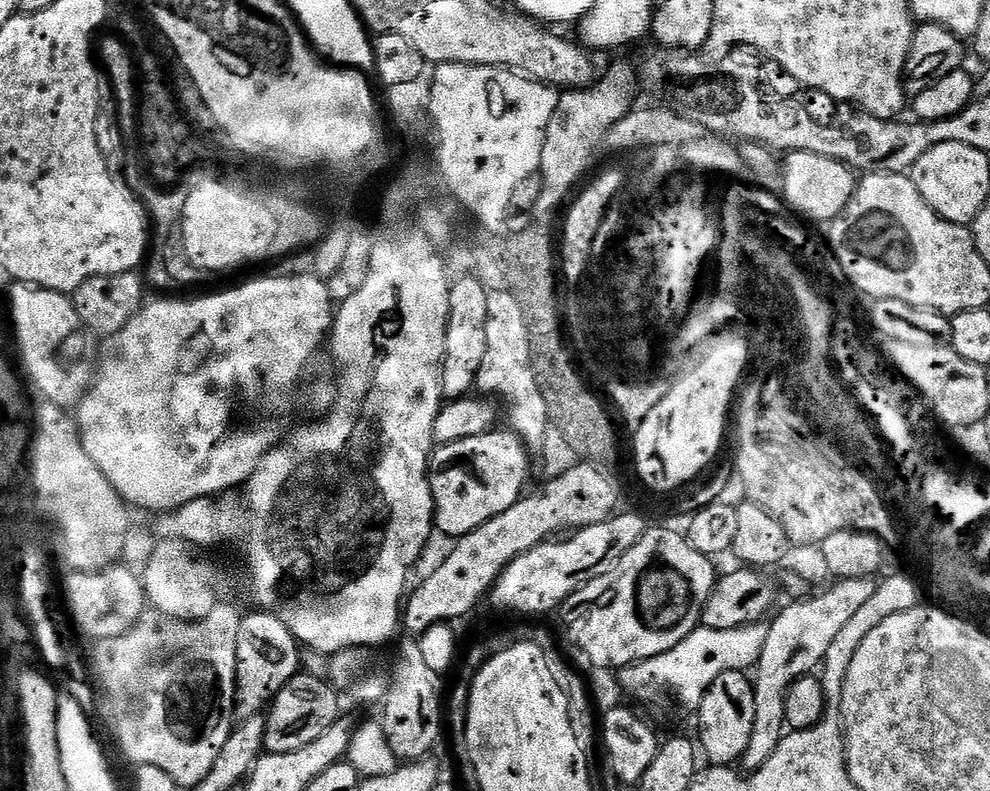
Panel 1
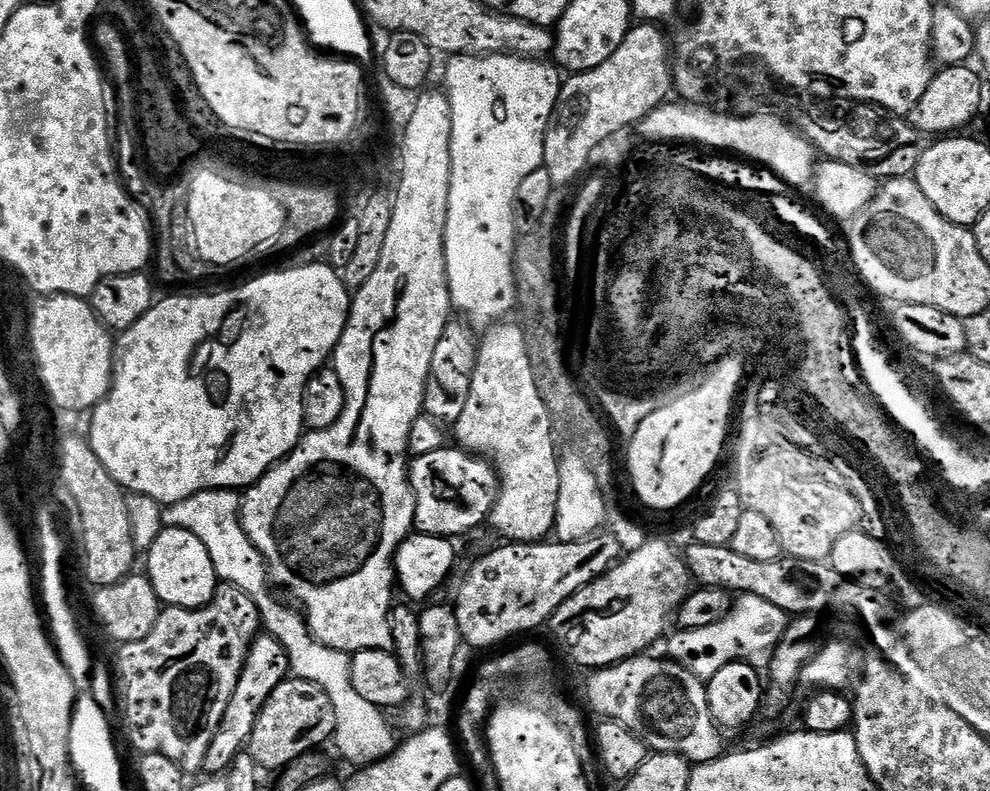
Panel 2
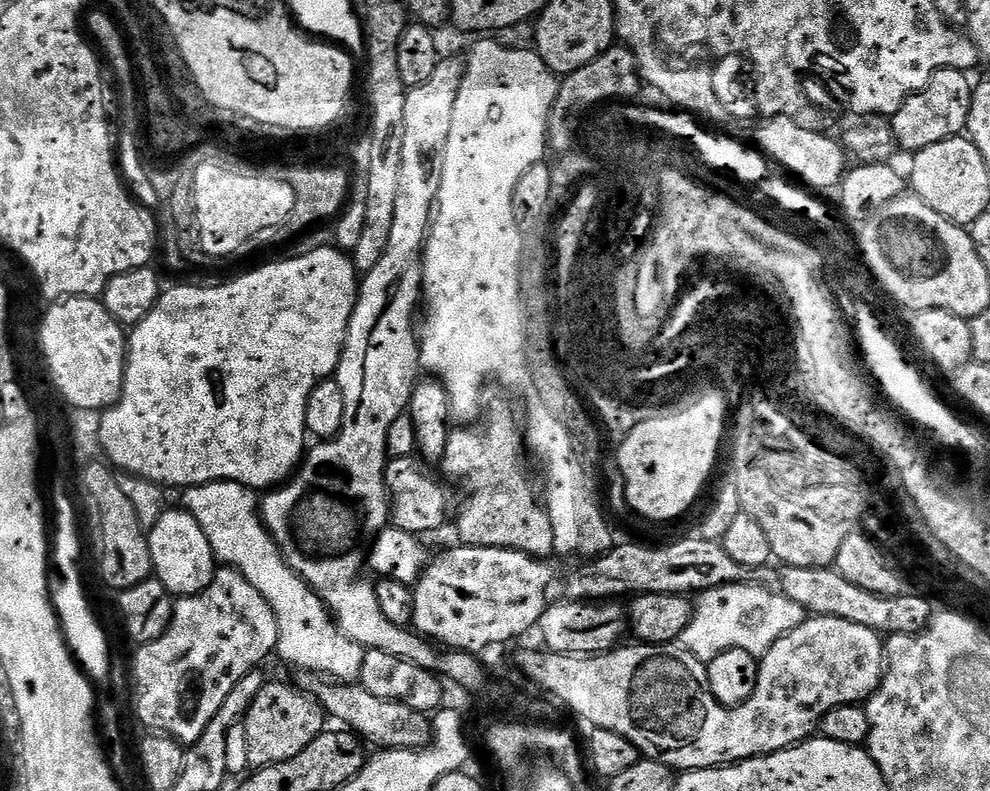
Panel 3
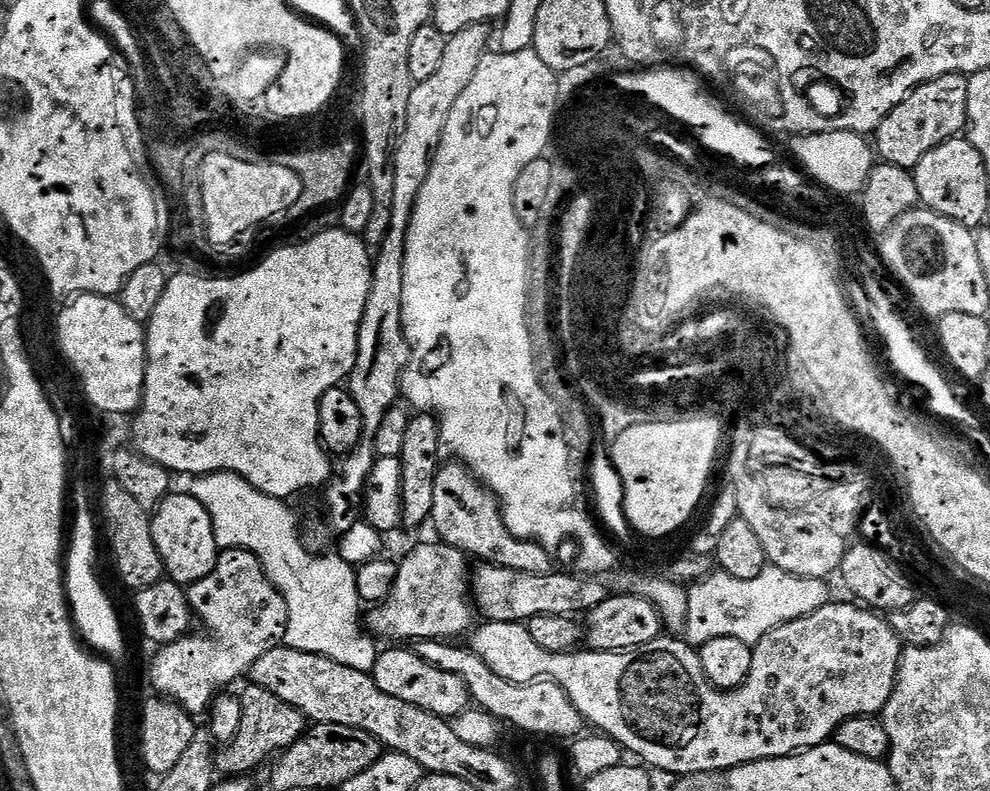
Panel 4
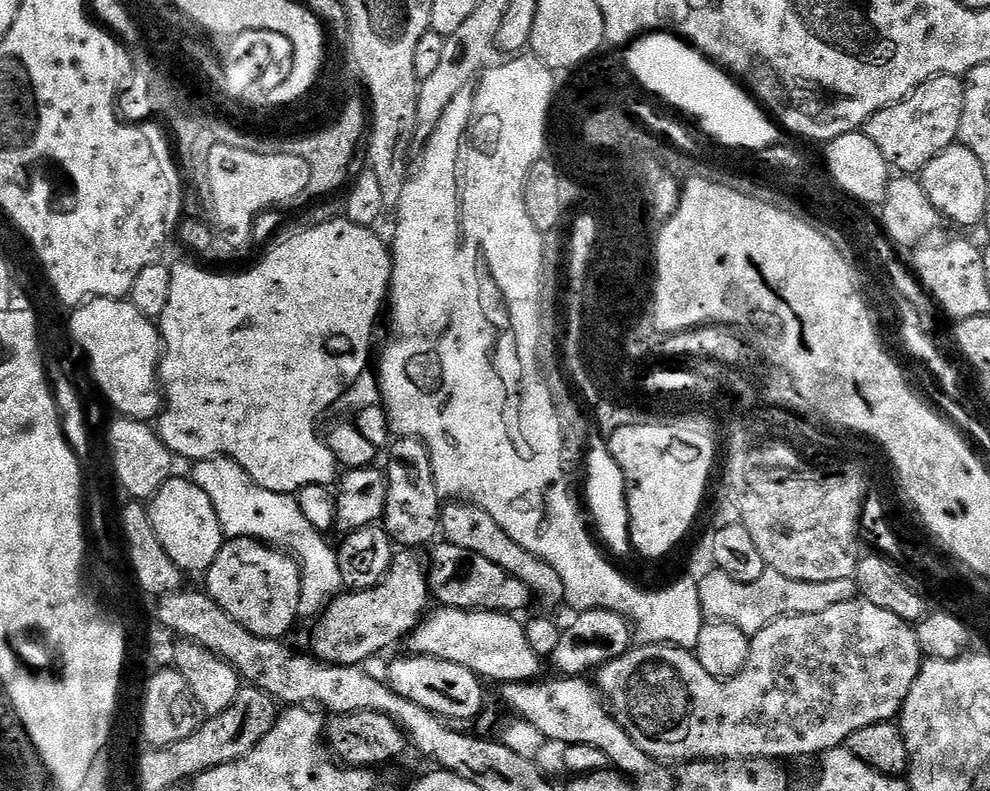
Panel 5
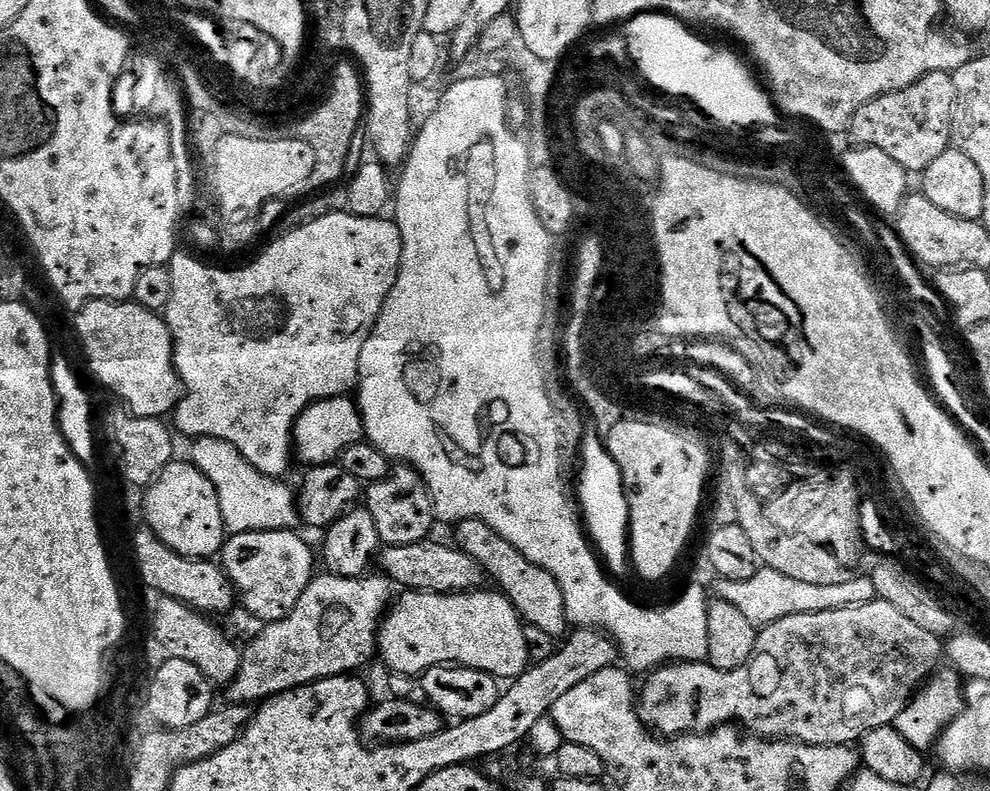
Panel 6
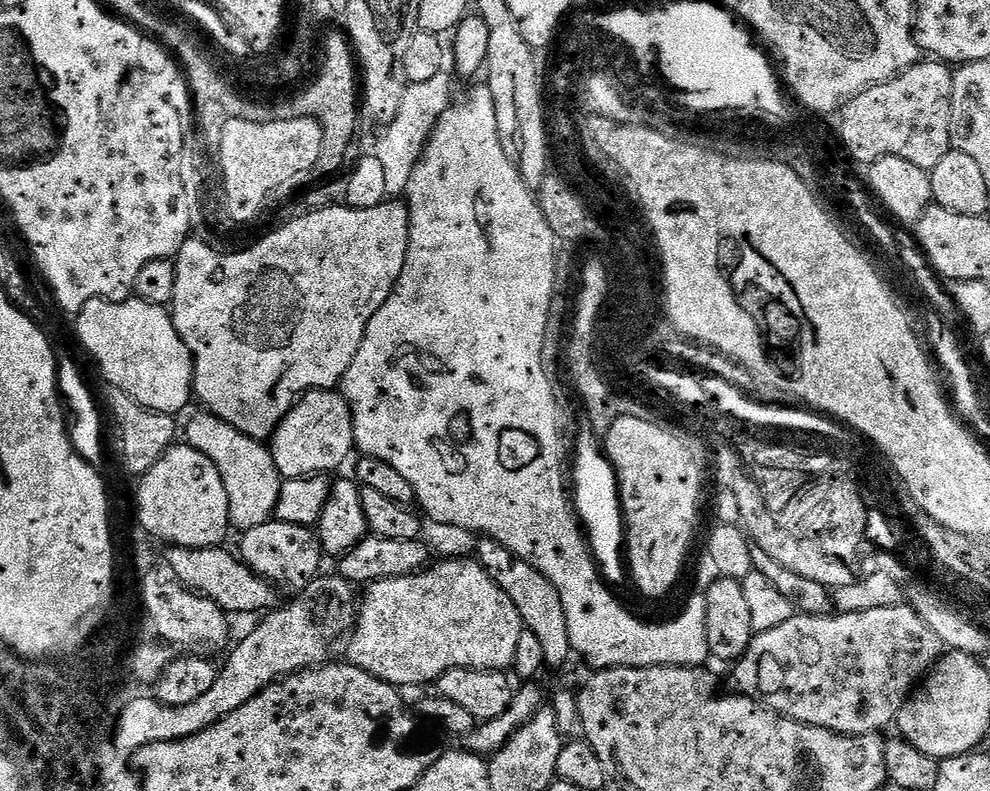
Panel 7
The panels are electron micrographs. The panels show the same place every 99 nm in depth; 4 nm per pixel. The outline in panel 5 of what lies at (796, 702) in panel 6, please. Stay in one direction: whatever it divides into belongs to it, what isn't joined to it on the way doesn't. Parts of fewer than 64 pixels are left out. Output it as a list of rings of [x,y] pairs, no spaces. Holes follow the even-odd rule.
[[[857,598],[850,602],[838,602],[838,606],[830,606],[830,610],[822,610],[818,614],[798,614],[783,616],[770,621],[762,630],[751,637],[752,645],[746,666],[736,676],[720,680],[717,676],[706,674],[695,655],[687,648],[677,648],[674,644],[640,644],[628,649],[626,654],[614,658],[609,664],[603,664],[595,673],[594,680],[598,691],[612,710],[612,717],[619,722],[622,730],[634,738],[634,742],[648,756],[665,765],[682,764],[694,760],[749,760],[750,758],[766,758],[780,760],[784,756],[819,757],[832,748],[847,745],[850,734],[854,730],[862,730],[862,726],[874,726],[892,722],[899,717],[900,708],[906,702],[906,694],[910,694],[910,686],[914,686],[914,678],[918,678],[922,653],[918,646],[916,629],[911,623],[898,614],[890,614],[890,610],[882,610],[882,606],[874,606],[874,602]]]

